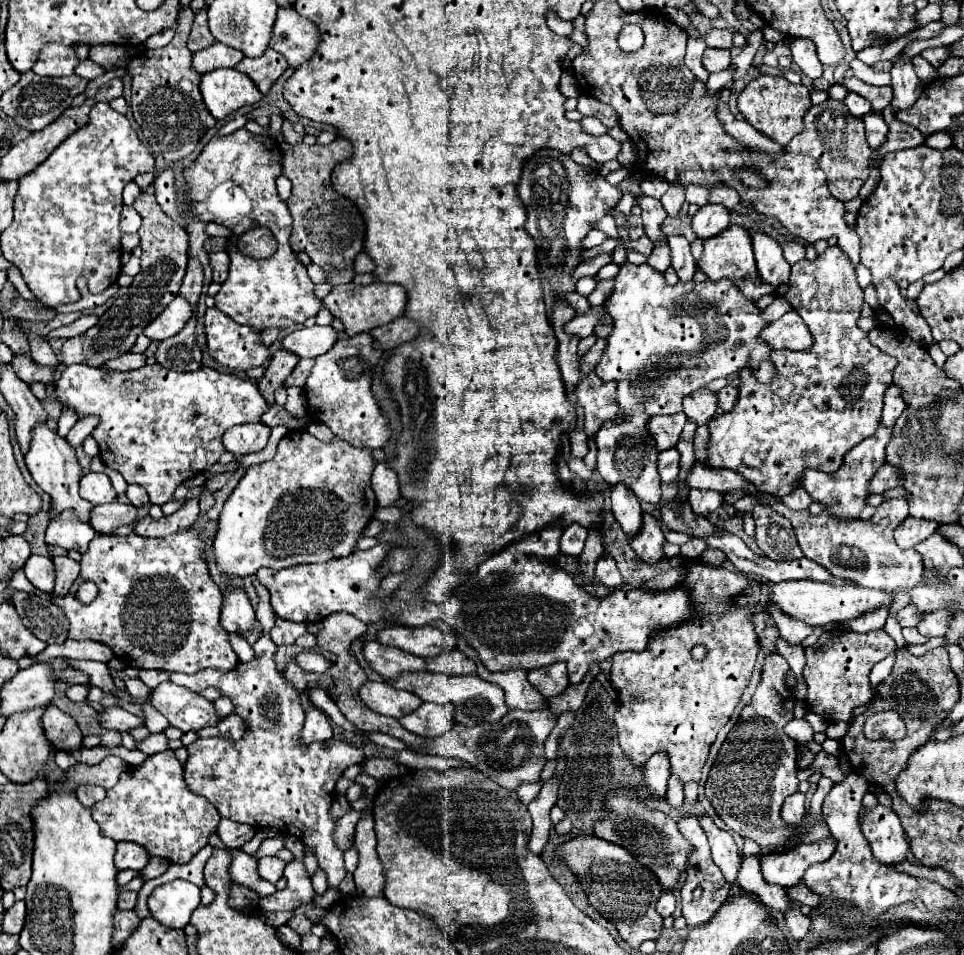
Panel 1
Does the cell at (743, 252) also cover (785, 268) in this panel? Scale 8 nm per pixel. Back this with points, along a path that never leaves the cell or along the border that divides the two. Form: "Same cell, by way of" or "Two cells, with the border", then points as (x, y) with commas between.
Two cells, with the border (749, 231), (752, 237), (757, 273), (759, 273), (759, 277), (766, 284), (768, 284), (768, 286), (774, 288)

